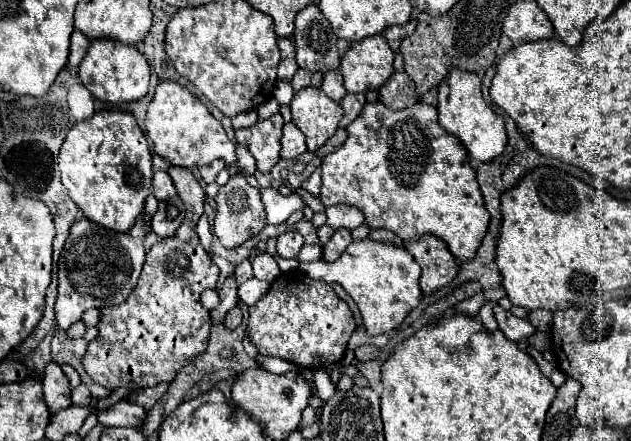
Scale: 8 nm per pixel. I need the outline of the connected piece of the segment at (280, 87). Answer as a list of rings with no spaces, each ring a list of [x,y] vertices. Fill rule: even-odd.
[[[279,80],[277,86],[275,86],[275,90],[273,90],[273,98],[275,98],[279,104],[289,106],[289,102],[291,102],[291,98],[293,98],[293,88],[291,88],[291,84],[285,82],[285,80]]]

